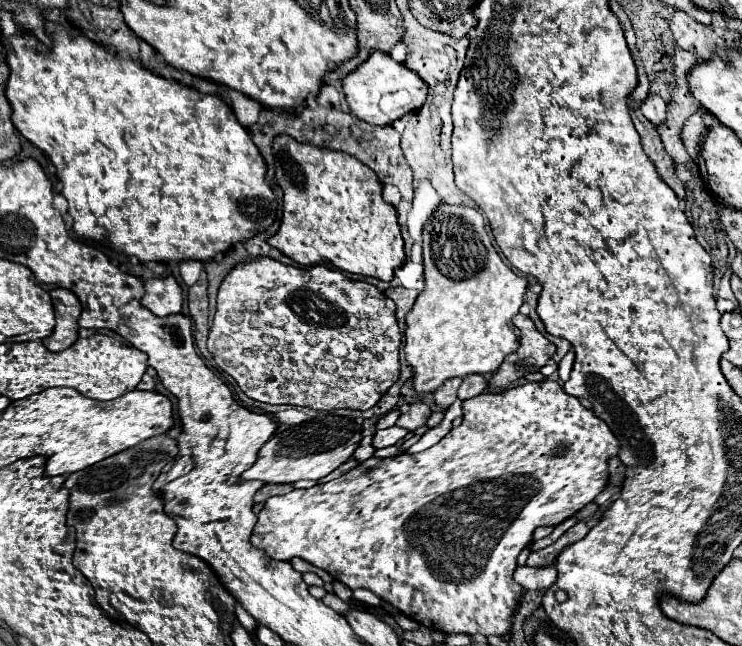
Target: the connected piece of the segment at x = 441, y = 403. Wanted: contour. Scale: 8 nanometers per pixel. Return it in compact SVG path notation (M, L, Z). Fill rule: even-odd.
M452 378L452 380L448 380L442 388L438 388L438 390L434 392L434 402L436 402L436 406L438 406L440 410L446 410L446 408L458 398L456 392L458 392L460 384L462 384L462 378Z

